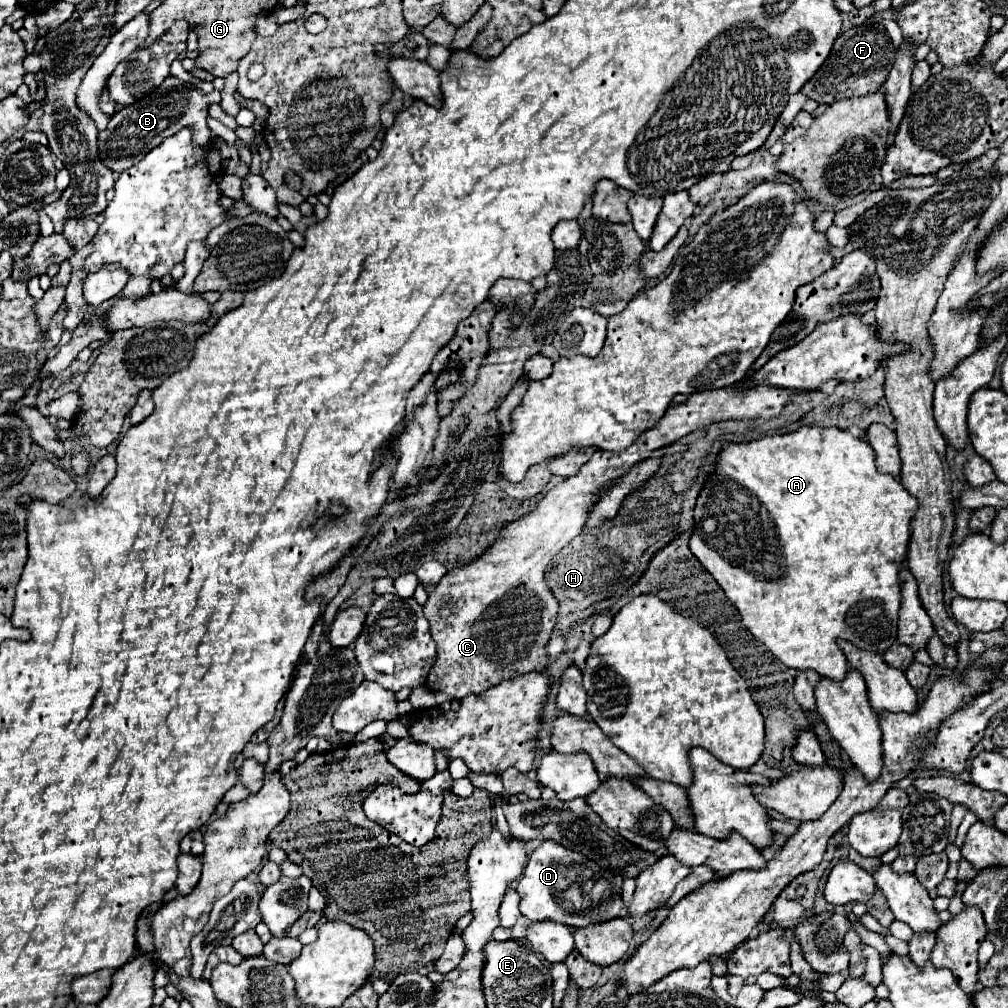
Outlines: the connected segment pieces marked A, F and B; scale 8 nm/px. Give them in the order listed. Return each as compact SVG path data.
M804 425L792 433L784 435L768 435L762 439L746 441L746 443L724 443L716 463L714 471L708 475L694 507L694 529L690 535L690 551L696 555L696 559L706 567L706 571L716 579L716 583L722 587L726 597L734 603L734 607L740 611L744 627L762 641L774 657L778 657L784 665L794 669L814 669L822 677L830 679L844 679L848 671L848 663L840 647L836 645L836 639L848 639L854 645L862 649L870 649L876 653L884 653L896 639L896 627L898 627L898 609L900 609L900 563L906 557L908 549L908 529L910 519L916 511L916 499L902 487L902 483L892 477L884 475L874 465L874 451L864 439L856 439L850 431L838 429L838 427L816 427L816 425Z
M866 23L862 27L852 27L838 35L828 59L816 71L816 75L802 87L802 93L806 93L810 99L816 99L818 103L828 105L844 97L860 97L874 93L884 85L884 79L892 69L894 55L896 49L882 23Z
M168 77L154 93L148 93L144 99L138 99L136 103L124 107L112 115L108 127L104 131L100 131L100 135L98 135L100 159L112 171L122 173L124 169L128 169L128 167L136 165L140 159L144 159L144 155L148 151L152 151L156 145L160 145L166 137L174 135L176 131L180 131L188 125L194 129L194 143L206 145L212 137L212 133L206 125L208 105L220 102L221 95L218 91L202 93L192 83L182 83L176 77Z

